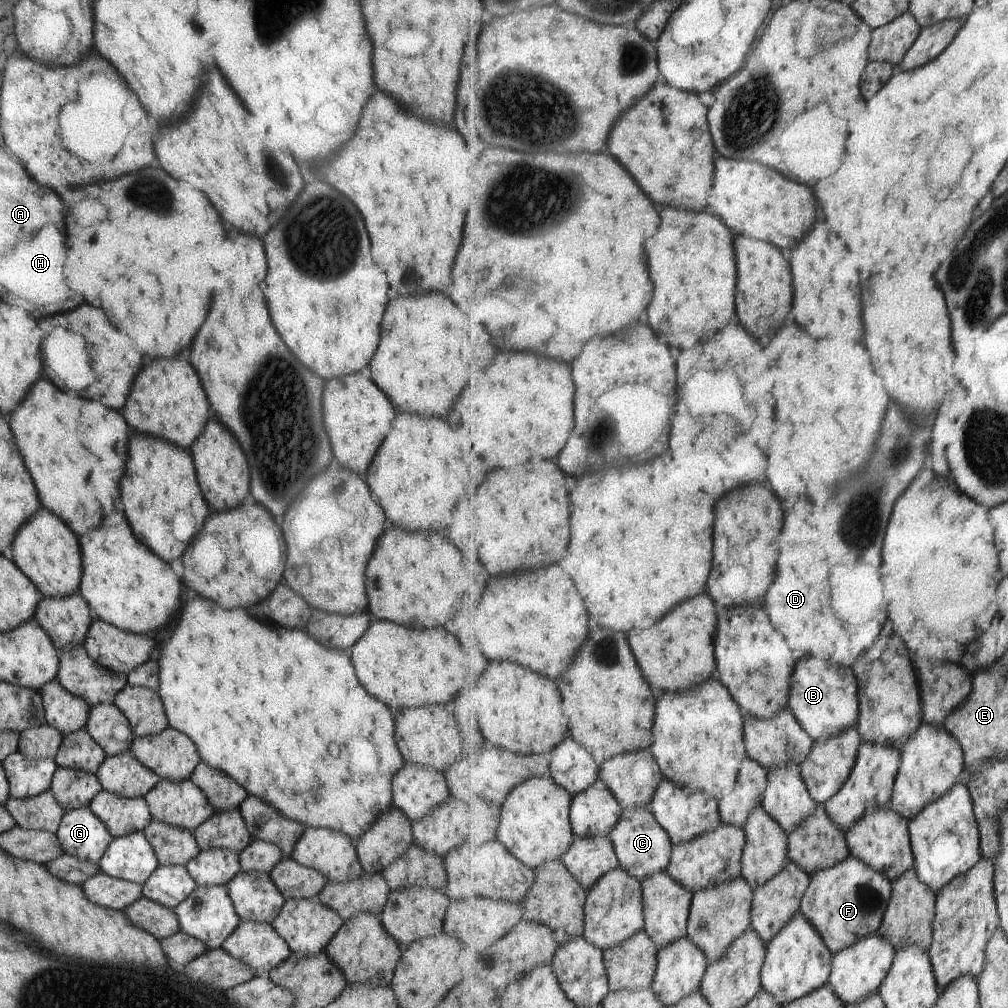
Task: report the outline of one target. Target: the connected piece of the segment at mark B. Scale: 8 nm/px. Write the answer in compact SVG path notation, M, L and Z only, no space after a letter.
M815 657L799 659L796 664L796 674L790 691L789 708L796 716L797 722L813 737L816 743L839 737L845 731L855 727L860 720L860 695L856 674L853 669L836 667L829 661Z

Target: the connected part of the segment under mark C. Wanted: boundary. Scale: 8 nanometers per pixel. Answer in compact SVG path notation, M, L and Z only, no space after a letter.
M635 807L625 809L624 816L611 833L608 834L616 846L616 853L620 859L620 868L628 871L637 880L647 881L657 873L662 873L672 861L672 848L669 835L657 822L656 816L651 812L650 807Z

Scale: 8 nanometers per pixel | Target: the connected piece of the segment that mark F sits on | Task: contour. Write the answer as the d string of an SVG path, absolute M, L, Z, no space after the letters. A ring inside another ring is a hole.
M849 856L836 867L811 875L800 910L824 938L832 954L836 955L880 929L891 898L892 882L889 878L861 859Z

